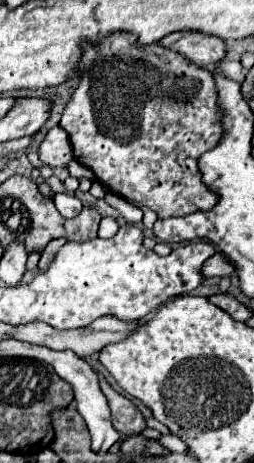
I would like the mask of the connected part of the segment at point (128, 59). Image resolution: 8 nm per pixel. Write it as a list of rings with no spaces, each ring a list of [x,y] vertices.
[[[121,32],[121,34],[109,36],[105,42],[101,42],[101,46],[85,46],[85,58],[81,60],[81,70],[79,72],[81,72],[81,84],[73,92],[73,96],[71,96],[71,100],[69,100],[69,104],[67,104],[65,112],[63,112],[63,118],[61,118],[59,126],[69,134],[75,160],[79,164],[87,166],[89,170],[93,170],[95,180],[99,184],[103,184],[107,188],[107,192],[111,192],[115,196],[121,196],[121,198],[125,198],[129,202],[135,202],[139,206],[151,208],[159,218],[187,216],[187,214],[193,214],[197,210],[211,210],[219,202],[219,194],[213,192],[201,180],[201,172],[199,172],[199,164],[197,164],[199,156],[205,154],[207,150],[213,150],[223,140],[223,134],[225,134],[225,128],[223,128],[225,114],[221,114],[221,108],[217,104],[217,100],[219,100],[217,84],[215,84],[215,76],[211,74],[211,70],[193,66],[193,64],[189,64],[189,60],[181,58],[181,54],[165,50],[159,44],[149,44],[149,46],[137,44],[137,38],[133,38],[133,34]]]

